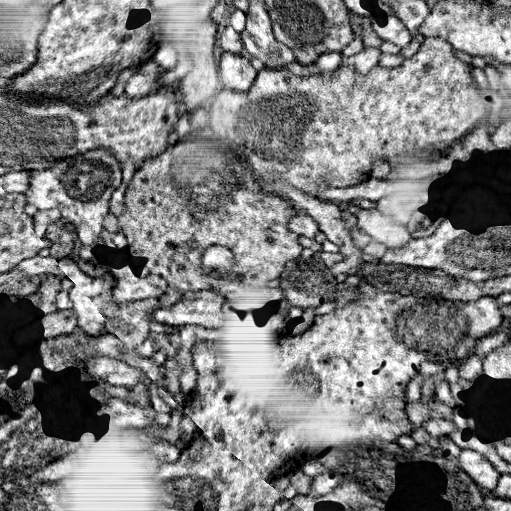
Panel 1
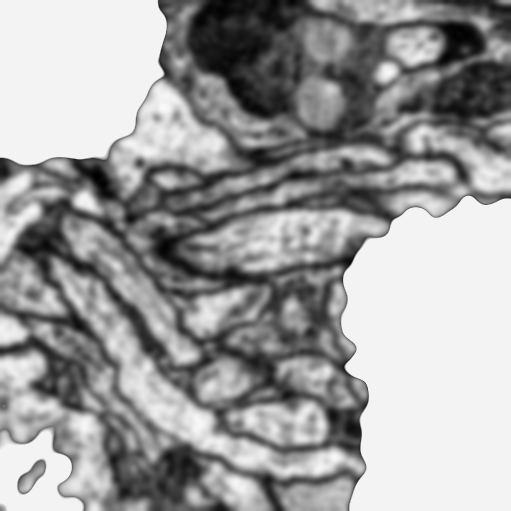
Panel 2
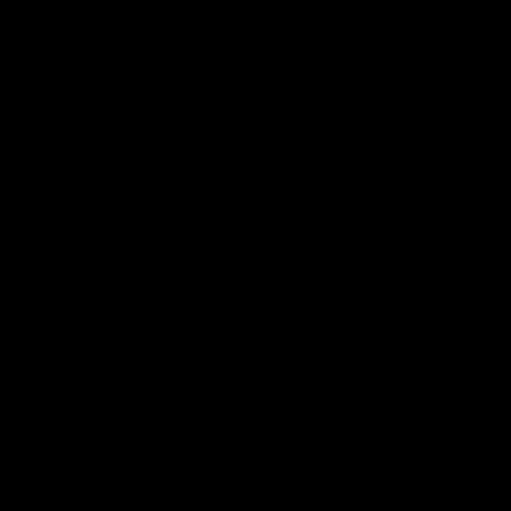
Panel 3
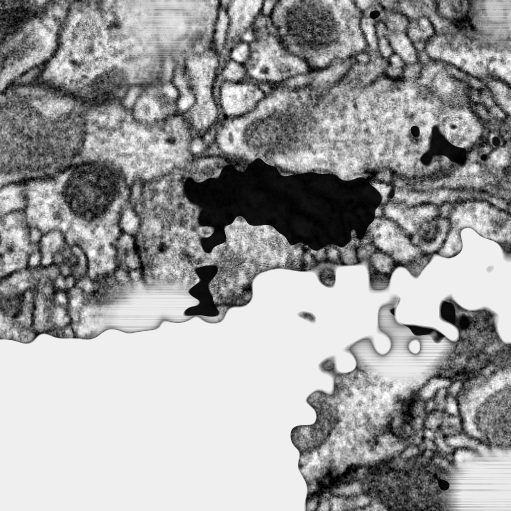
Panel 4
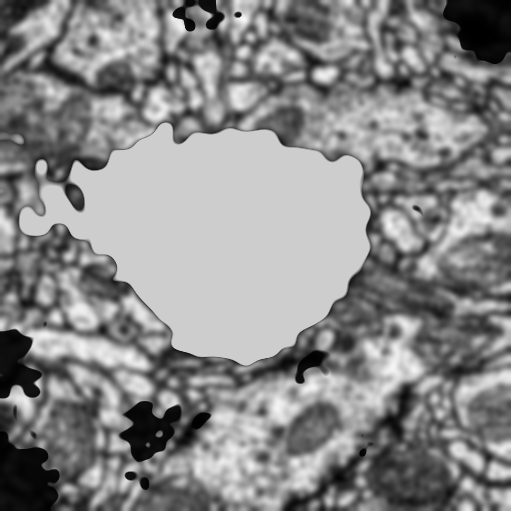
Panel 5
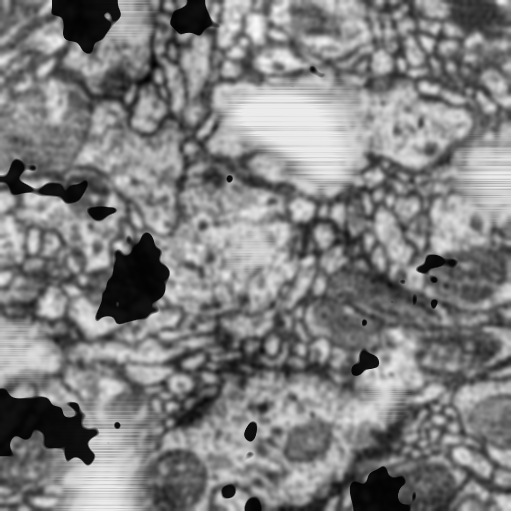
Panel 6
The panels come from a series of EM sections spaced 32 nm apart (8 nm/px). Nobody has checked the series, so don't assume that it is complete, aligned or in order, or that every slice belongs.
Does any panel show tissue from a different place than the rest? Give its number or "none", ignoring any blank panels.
2

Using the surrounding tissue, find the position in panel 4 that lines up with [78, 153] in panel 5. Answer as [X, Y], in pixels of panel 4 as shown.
[78, 159]

